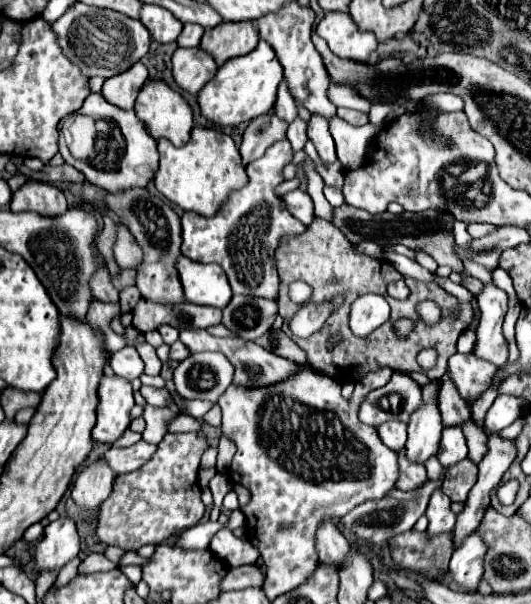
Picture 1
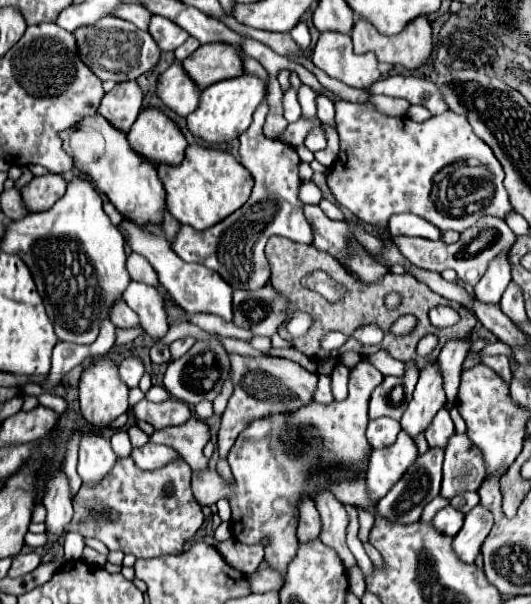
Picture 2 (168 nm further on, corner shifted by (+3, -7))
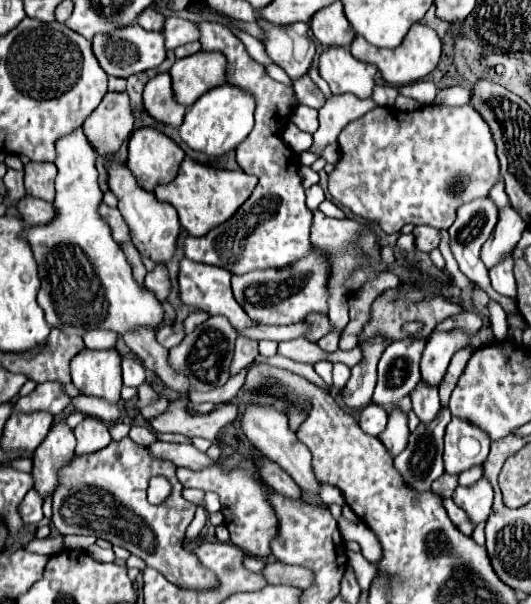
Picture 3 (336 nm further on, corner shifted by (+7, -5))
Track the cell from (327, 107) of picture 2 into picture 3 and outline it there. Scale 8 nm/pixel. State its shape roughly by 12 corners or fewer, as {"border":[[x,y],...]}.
{"border":[[308,72],[292,80],[300,104],[320,110],[326,102]]}

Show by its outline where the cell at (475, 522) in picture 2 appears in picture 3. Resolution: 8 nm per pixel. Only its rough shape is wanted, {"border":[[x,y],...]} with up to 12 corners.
{"border":[[486,478],[458,486],[452,500],[484,524],[492,512],[492,484]]}

